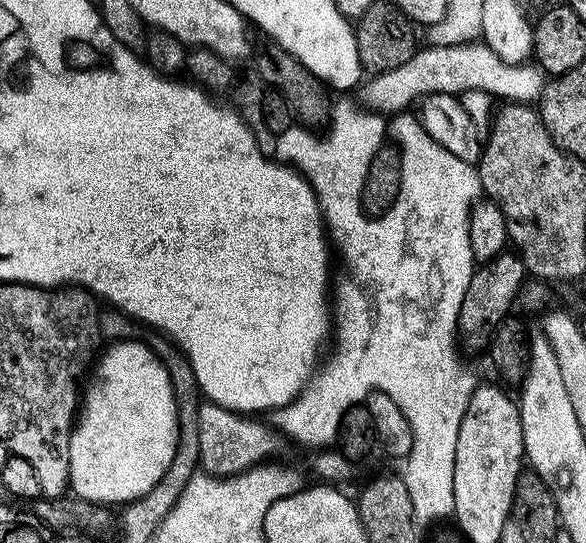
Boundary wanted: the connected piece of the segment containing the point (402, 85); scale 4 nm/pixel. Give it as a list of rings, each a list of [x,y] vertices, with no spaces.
[[[483,41],[472,43],[460,43],[453,46],[439,46],[432,44],[425,45],[425,48],[418,48],[411,58],[393,70],[378,72],[372,76],[369,83],[364,84],[363,97],[372,112],[383,115],[394,115],[409,109],[409,105],[426,95],[456,95],[460,96],[463,92],[481,91],[486,92],[492,98],[508,102],[531,103],[538,100],[542,89],[545,87],[547,77],[544,71],[536,64],[530,62],[509,63],[503,61],[494,51]]]

